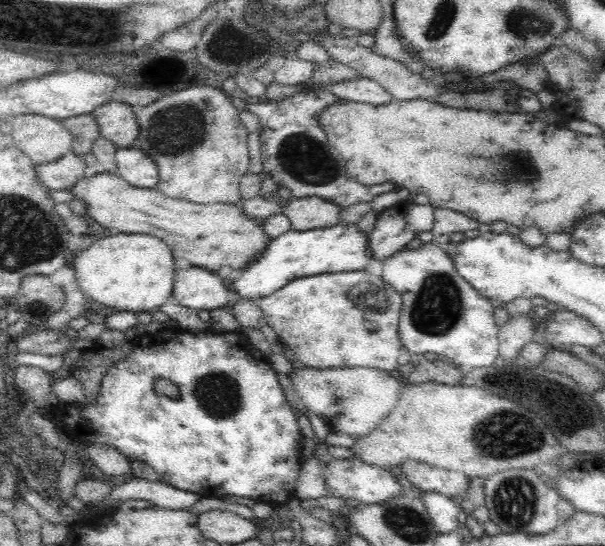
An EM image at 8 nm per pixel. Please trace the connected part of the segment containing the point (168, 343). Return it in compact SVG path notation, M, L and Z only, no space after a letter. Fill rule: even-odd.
M166 327L155 333L145 332L129 343L133 347L132 351L126 357L122 357L114 365L111 365L101 377L100 391L96 399L94 399L95 402L88 404L60 402L54 411L47 413L46 417L55 424L60 433L64 433L72 443L112 446L118 449L124 455L124 458L128 458L128 461L138 460L142 465L148 465L149 468L154 469L161 476L160 481L164 481L164 483L176 489L197 492L200 498L214 495L222 499L228 494L230 496L248 497L255 502L279 505L286 504L287 501L294 497L297 479L300 477L300 461L302 459L299 451L301 450L300 443L304 435L298 426L297 416L294 409L292 409L293 407L286 400L283 387L279 384L276 370L272 368L269 356L254 347L248 336L241 330L222 334L200 334ZM157 378L169 379L176 384L179 389L178 397L171 398L158 394L154 387Z

